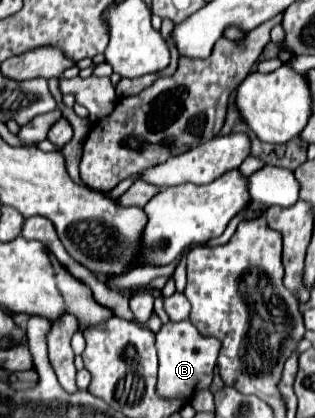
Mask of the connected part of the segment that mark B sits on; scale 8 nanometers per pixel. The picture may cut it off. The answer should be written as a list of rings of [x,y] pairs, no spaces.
[[[189,320],[169,322],[157,332],[157,352],[159,352],[159,380],[157,394],[167,400],[191,402],[197,392],[209,390],[213,382],[213,370],[217,366],[221,342],[213,336],[203,336]]]

